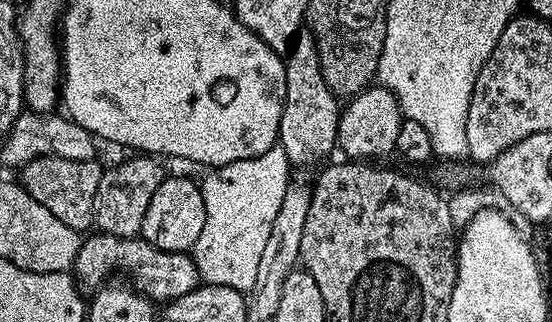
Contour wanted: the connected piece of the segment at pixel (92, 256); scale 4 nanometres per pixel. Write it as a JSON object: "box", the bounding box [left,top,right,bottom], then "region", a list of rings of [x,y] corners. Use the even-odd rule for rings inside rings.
{"box":[71,231,201,303],"region":[[[97,231],[89,236],[82,240],[79,247],[79,255],[75,259],[71,270],[72,276],[82,290],[96,291],[100,289],[102,285],[112,278],[109,277],[112,273],[129,273],[130,279],[128,278],[128,280],[131,282],[132,288],[136,289],[137,292],[142,293],[143,296],[149,298],[154,303],[168,303],[179,299],[183,295],[187,295],[192,289],[196,289],[201,281],[199,271],[195,267],[195,263],[189,253],[163,251],[159,247],[147,243],[145,238],[140,235],[136,237],[120,237],[119,235]]]}

